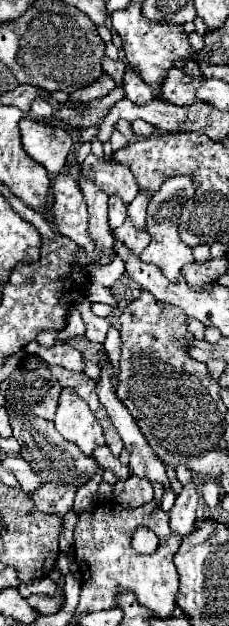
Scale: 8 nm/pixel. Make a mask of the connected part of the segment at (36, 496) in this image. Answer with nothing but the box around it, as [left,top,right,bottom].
[31,482,81,528]

